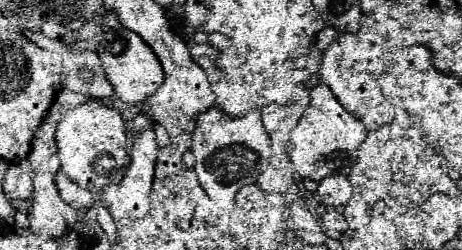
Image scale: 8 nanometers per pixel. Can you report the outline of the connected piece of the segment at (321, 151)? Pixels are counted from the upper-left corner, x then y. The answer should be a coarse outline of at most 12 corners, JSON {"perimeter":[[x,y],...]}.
{"perimeter":[[323,84],[291,132],[301,178],[349,176],[367,128]]}

